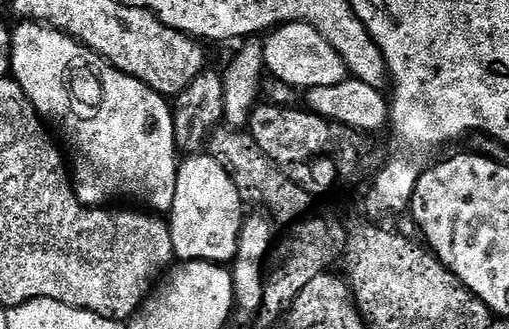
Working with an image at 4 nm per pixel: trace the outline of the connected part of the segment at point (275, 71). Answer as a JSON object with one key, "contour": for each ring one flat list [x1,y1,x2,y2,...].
{"contour":[[284,23,273,28,264,39,264,57,266,71,295,89,340,85,348,77,340,53,307,23]]}

